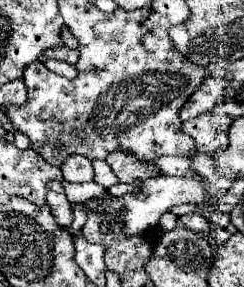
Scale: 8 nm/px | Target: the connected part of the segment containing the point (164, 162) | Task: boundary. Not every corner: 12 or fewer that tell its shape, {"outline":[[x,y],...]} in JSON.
{"outline":[[155,157],[165,175],[191,175],[189,157]]}

